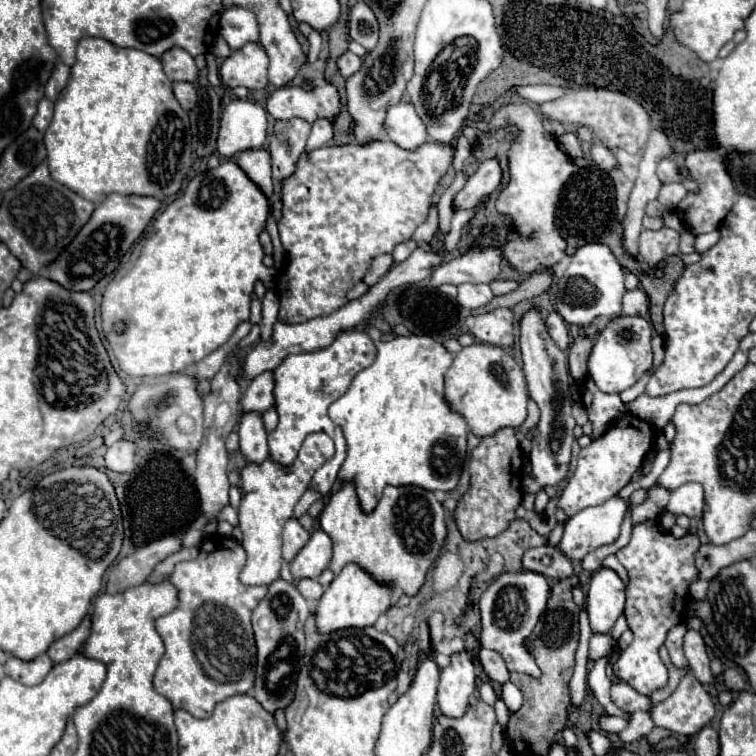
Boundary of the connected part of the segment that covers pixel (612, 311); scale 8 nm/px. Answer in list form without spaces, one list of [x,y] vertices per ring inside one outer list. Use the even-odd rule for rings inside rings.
[[[588,243],[572,255],[566,273],[556,283],[556,311],[568,325],[578,325],[580,335],[584,335],[584,329],[596,317],[618,317],[622,313],[624,293],[624,269],[612,255],[610,247],[602,243]]]

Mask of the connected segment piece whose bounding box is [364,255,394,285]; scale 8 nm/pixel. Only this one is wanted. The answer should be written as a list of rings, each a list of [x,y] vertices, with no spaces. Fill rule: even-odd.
[[[380,255],[380,257],[376,257],[376,259],[372,261],[366,277],[364,277],[364,283],[366,283],[366,285],[374,285],[380,277],[384,277],[384,275],[388,273],[388,269],[392,267],[392,263],[394,263],[392,255]]]

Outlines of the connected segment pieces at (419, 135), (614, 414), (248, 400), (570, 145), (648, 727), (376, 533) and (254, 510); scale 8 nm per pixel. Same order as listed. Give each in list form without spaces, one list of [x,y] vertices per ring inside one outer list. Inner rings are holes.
[[[400,101],[398,105],[388,109],[384,133],[386,139],[394,141],[402,149],[416,149],[428,141],[428,133],[422,119],[416,115],[414,105],[406,101]]]
[[[594,391],[592,403],[590,403],[590,407],[588,407],[588,419],[590,419],[590,423],[594,425],[592,439],[600,437],[610,425],[614,425],[616,421],[620,421],[626,413],[628,413],[628,409],[626,409],[626,405],[620,401],[618,395]]]
[[[270,371],[254,377],[250,387],[242,395],[242,411],[244,413],[258,413],[258,415],[268,411],[274,405],[272,389],[274,389],[274,377]]]
[[[564,133],[562,137],[558,137],[558,143],[562,147],[562,151],[576,159],[576,157],[582,157],[582,149],[580,149],[580,139],[574,135],[574,133]]]
[[[636,711],[630,719],[630,725],[620,733],[620,739],[624,743],[632,743],[632,741],[638,741],[642,737],[646,737],[652,729],[654,729],[654,723],[652,723],[652,717],[650,713],[644,713],[644,711]]]
[[[350,483],[342,485],[326,503],[320,515],[322,531],[334,543],[330,571],[338,575],[344,565],[356,563],[380,585],[402,589],[404,595],[418,595],[430,565],[438,559],[446,541],[444,509],[432,491],[422,487],[386,487],[378,507],[366,515]]]
[[[310,433],[304,439],[302,449],[292,467],[282,469],[278,463],[266,459],[262,465],[248,463],[242,469],[242,503],[238,509],[240,531],[242,531],[242,547],[246,551],[246,565],[240,573],[240,581],[244,585],[270,585],[280,577],[282,569],[282,527],[292,517],[294,505],[308,489],[310,479],[318,467],[322,467],[328,459],[334,457],[334,441],[326,433]]]

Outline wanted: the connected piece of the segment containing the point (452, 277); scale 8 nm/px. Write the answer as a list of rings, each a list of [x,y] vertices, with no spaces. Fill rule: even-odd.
[[[472,249],[466,255],[452,259],[450,263],[442,263],[434,269],[430,285],[440,287],[444,283],[462,285],[462,283],[490,283],[498,279],[500,273],[500,249]]]

